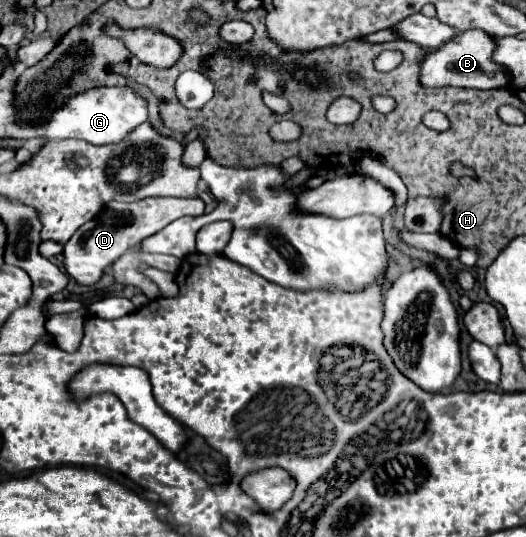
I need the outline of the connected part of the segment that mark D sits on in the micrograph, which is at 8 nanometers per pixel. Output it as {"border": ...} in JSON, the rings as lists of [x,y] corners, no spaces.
{"border":[[[150,197],[136,203],[108,203],[108,209],[104,209],[96,219],[88,221],[84,229],[76,231],[74,237],[64,245],[64,267],[70,277],[74,277],[80,285],[94,285],[104,275],[104,269],[110,267],[118,257],[122,257],[128,249],[136,247],[144,239],[156,235],[160,229],[170,225],[172,221],[186,217],[186,215],[204,215],[204,201],[202,199],[176,199],[176,197]]]}

